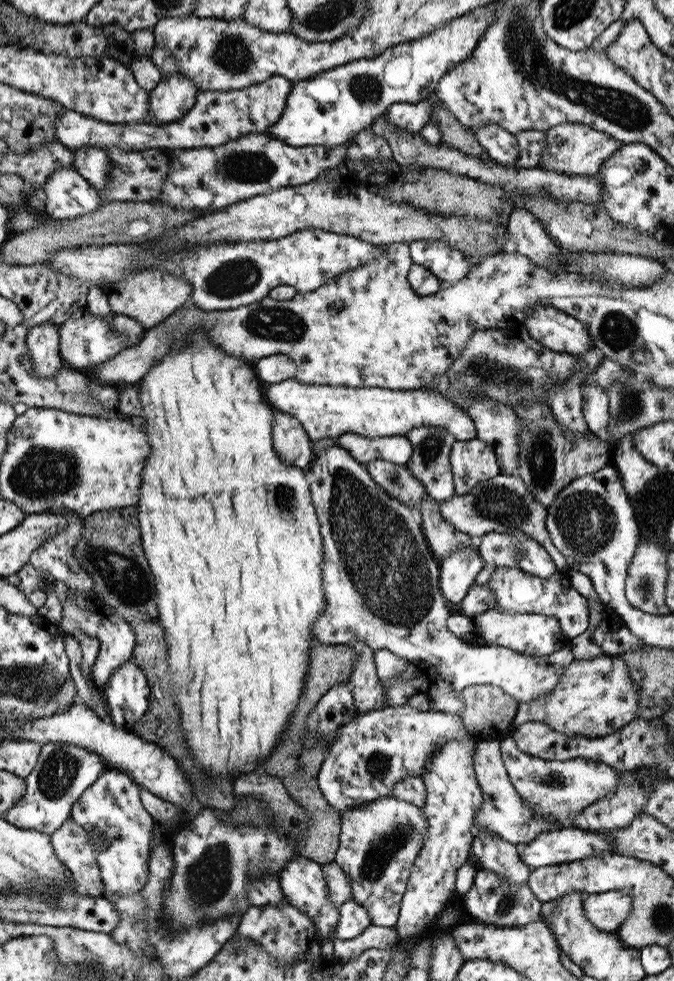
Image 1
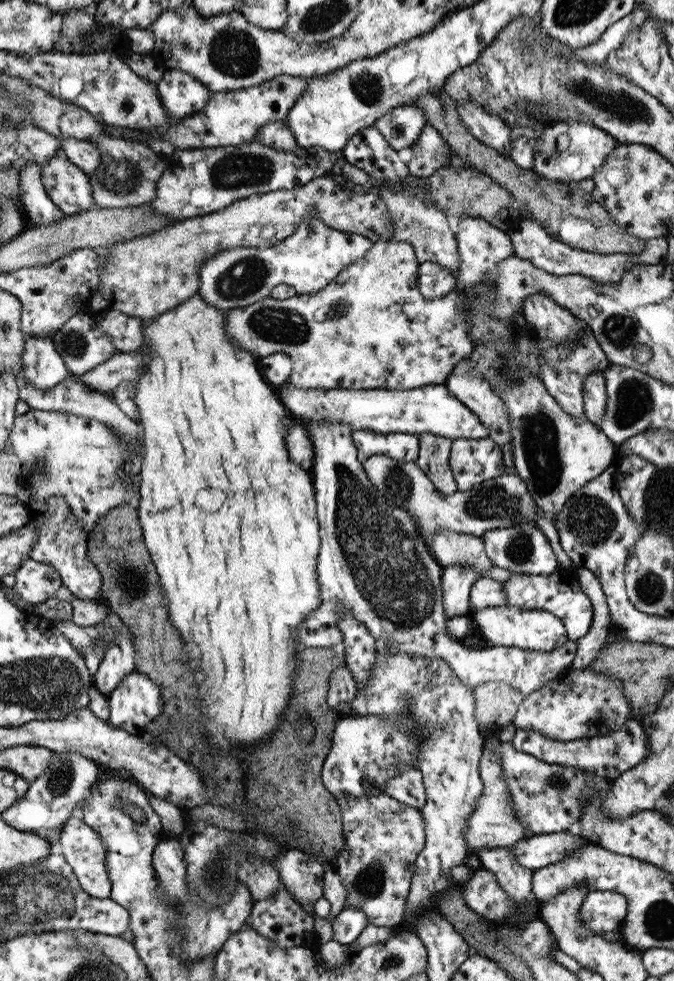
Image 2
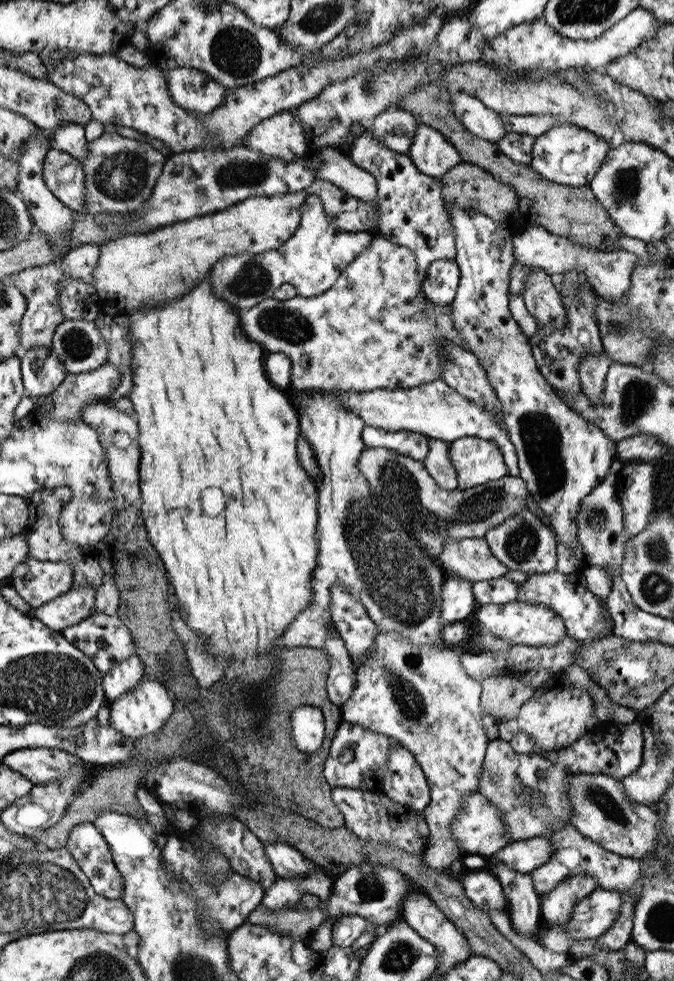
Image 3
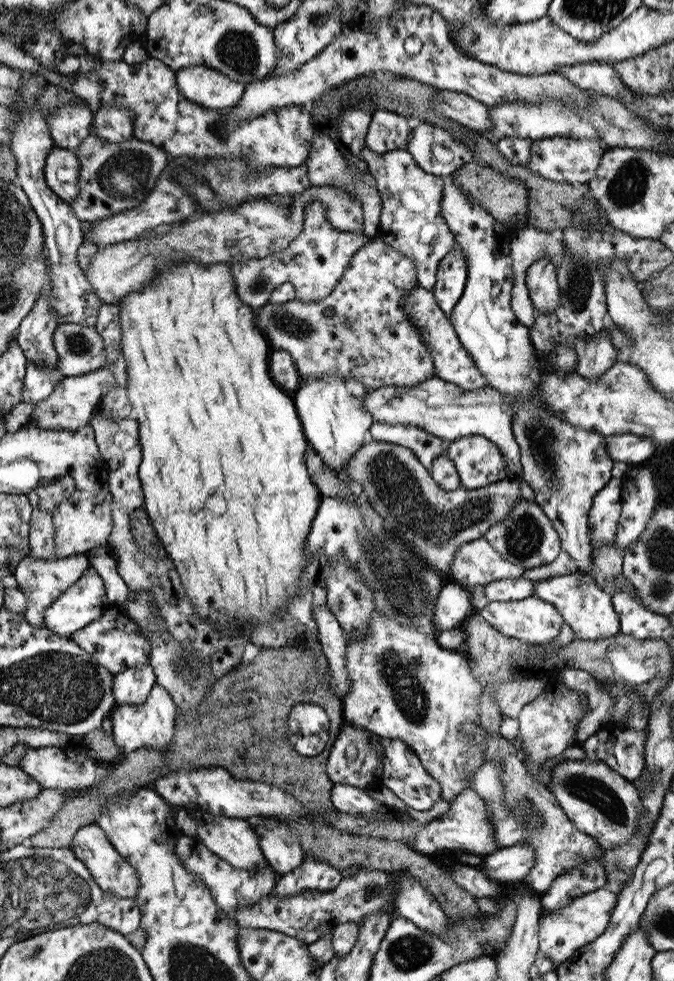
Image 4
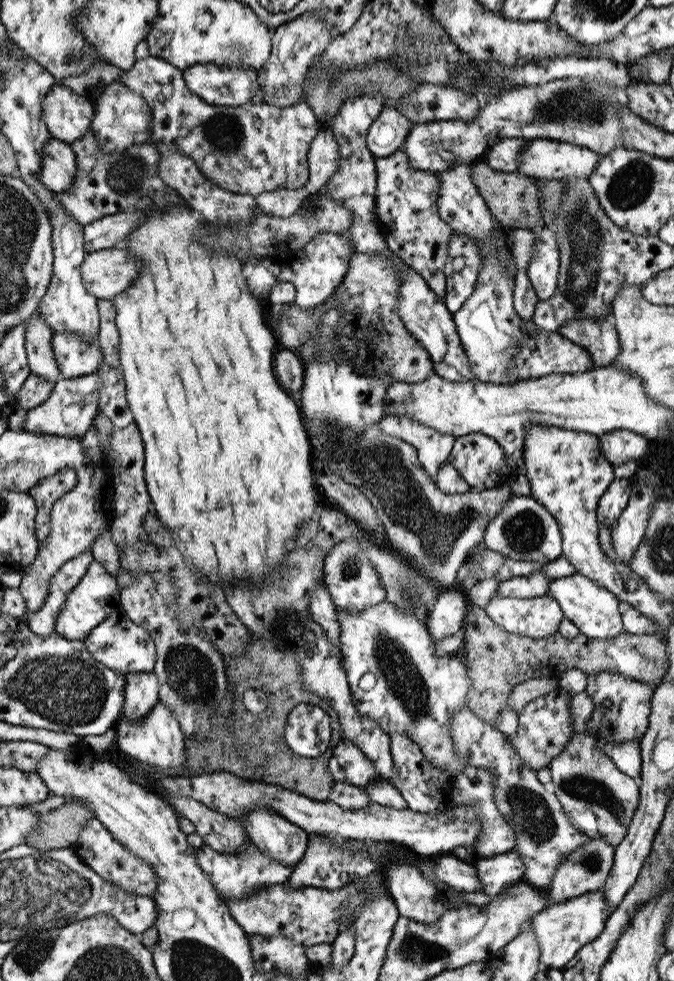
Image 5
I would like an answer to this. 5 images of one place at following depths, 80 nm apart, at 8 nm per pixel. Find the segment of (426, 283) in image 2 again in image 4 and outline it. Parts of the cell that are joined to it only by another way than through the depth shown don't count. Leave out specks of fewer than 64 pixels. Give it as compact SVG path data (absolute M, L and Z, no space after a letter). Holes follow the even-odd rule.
M458 244L436 264L435 284L430 290L438 307L449 314L462 295L467 278L466 262Z

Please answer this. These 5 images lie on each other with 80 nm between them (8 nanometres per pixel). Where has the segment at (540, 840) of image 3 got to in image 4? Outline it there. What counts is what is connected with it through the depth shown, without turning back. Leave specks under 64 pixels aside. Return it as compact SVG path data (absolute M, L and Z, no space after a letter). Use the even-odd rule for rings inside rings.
M517 843L510 847L496 849L494 853L483 856L477 868L497 885L521 881L533 867L533 853L531 845Z

